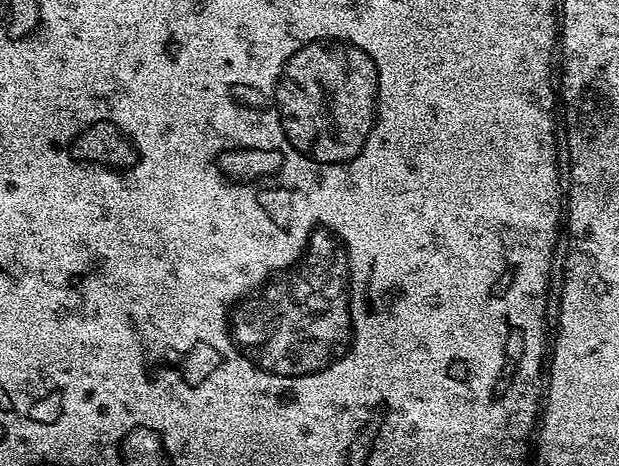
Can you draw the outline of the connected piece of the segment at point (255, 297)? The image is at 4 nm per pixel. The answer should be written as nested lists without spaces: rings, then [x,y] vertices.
[[[277,173],[277,181],[253,181],[249,189],[253,189],[261,213],[273,221],[273,269],[249,269],[249,289],[237,293],[237,297],[225,305],[225,313],[221,316],[221,321],[225,321],[225,341],[229,341],[229,349],[233,349],[245,365],[253,365],[253,369],[265,373],[265,377],[277,377],[277,381],[305,381],[305,377],[321,377],[321,373],[337,369],[337,365],[353,353],[353,345],[357,345],[357,321],[353,321],[353,249],[349,249],[345,233],[341,233],[337,225],[325,225],[325,221],[293,221],[293,193],[285,193],[285,177],[281,177],[281,173]]]

